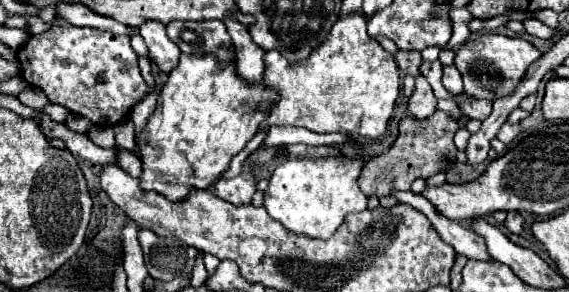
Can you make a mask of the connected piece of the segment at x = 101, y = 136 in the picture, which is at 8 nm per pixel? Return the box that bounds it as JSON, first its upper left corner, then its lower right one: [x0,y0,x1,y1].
[88,126,116,148]

